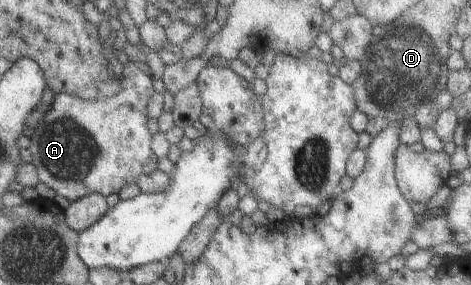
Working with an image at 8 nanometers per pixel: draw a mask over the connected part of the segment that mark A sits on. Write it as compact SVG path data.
M127 62L121 69L120 91L101 100L84 100L64 93L53 93L52 103L42 119L33 127L29 138L31 164L37 171L42 185L52 189L55 195L73 202L89 193L99 193L106 197L110 193L118 194L122 187L134 184L138 175L156 170L157 157L150 149L151 135L146 128L146 103L152 90L151 75L140 70L134 62Z

